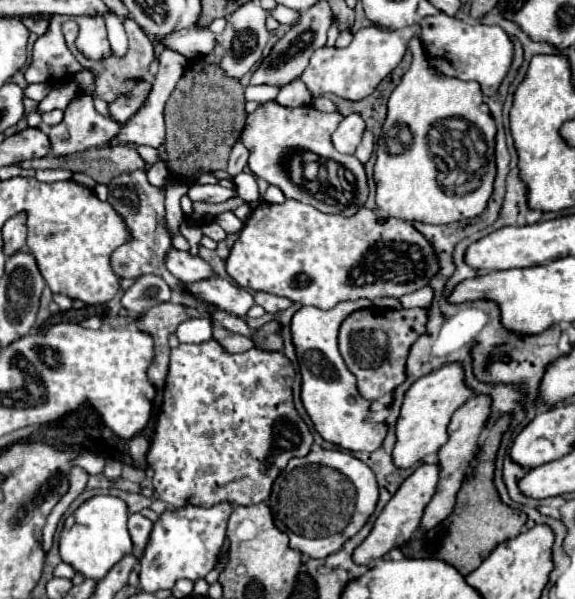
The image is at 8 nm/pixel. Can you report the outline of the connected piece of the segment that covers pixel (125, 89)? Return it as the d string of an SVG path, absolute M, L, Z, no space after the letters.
M126 18L124 24L126 24L128 40L130 40L128 56L126 56L126 58L114 58L114 56L110 56L110 58L100 60L100 62L92 62L92 60L84 58L84 56L76 50L74 40L76 40L76 34L78 34L78 24L76 24L74 20L70 20L70 22L66 22L66 24L62 26L62 34L64 34L66 46L70 48L70 52L74 54L74 58L78 58L78 62L80 62L86 70L90 70L90 72L94 74L94 84L96 84L94 94L96 94L98 98L106 100L106 102L112 102L114 98L118 98L118 96L122 96L122 94L128 94L128 92L138 84L138 80L142 80L144 76L148 76L148 66L150 66L150 62L154 60L154 46L152 46L152 42L146 38L146 34L140 30L140 26L138 26L134 20L130 20L130 18Z

